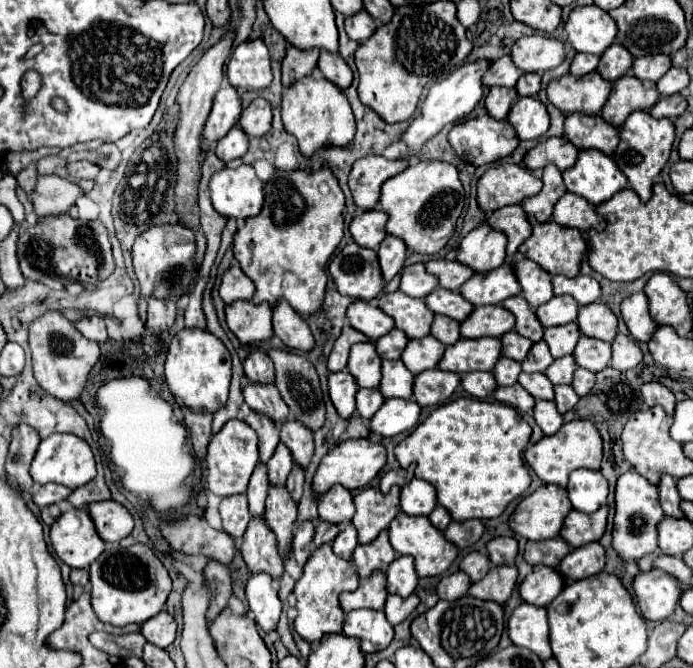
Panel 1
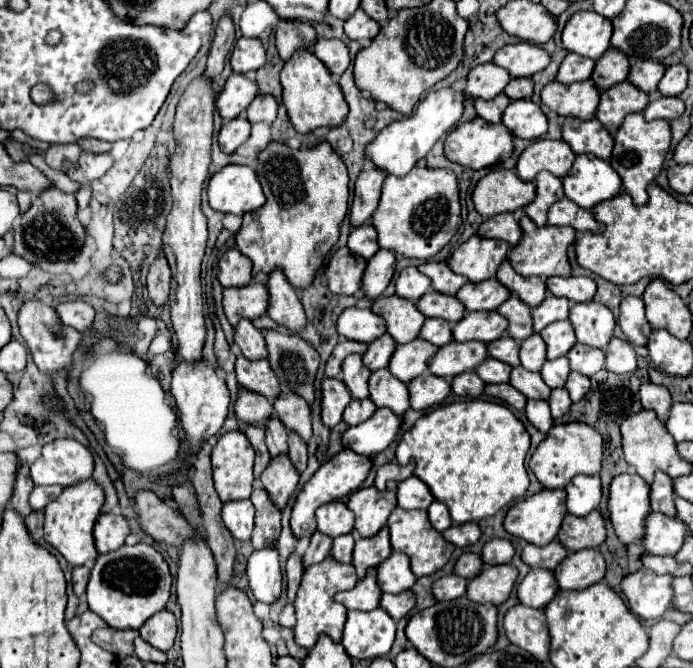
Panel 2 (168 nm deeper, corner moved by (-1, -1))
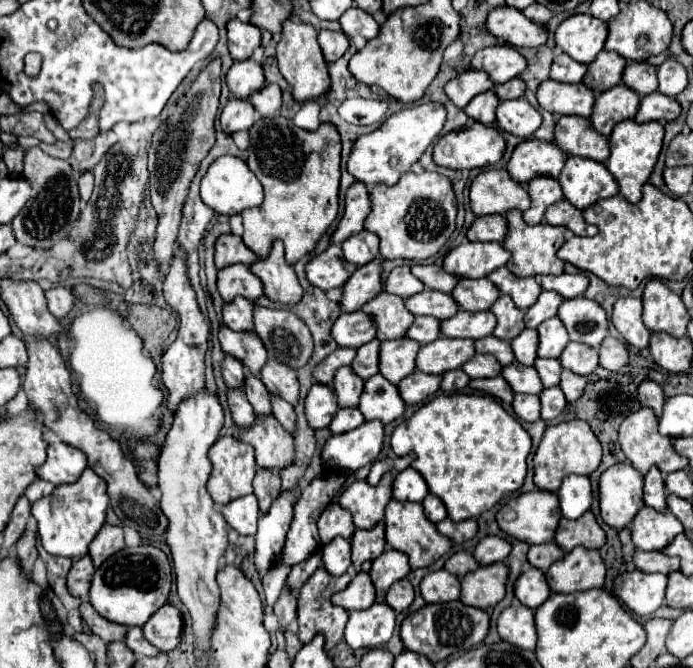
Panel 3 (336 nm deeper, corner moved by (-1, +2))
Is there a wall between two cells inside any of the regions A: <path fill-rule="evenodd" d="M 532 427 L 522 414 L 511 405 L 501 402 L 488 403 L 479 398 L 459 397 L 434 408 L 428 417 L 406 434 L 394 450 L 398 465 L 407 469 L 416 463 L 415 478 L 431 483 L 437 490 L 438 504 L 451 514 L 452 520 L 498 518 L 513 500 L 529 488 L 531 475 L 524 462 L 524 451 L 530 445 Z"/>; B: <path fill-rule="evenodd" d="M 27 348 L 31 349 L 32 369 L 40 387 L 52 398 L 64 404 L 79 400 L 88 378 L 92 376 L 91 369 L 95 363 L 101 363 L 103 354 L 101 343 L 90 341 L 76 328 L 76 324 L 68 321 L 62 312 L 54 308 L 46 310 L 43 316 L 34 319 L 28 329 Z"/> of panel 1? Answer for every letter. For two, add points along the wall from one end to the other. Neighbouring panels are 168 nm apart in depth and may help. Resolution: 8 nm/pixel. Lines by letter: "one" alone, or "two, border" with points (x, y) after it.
A: one
B: one

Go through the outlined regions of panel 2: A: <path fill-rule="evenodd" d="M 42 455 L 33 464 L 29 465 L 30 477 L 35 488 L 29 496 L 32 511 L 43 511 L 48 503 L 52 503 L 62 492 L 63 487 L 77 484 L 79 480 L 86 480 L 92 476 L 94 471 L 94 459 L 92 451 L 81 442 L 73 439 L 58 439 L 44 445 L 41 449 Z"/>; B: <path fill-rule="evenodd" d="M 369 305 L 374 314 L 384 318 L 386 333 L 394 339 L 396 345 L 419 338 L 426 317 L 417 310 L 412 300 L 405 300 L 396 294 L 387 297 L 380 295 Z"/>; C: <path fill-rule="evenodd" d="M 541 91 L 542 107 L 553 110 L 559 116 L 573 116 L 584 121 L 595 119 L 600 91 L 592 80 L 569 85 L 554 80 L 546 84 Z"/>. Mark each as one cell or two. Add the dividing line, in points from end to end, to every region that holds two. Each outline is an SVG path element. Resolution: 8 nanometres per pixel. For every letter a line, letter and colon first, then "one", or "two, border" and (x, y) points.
A: two, border (35, 486), (47, 484), (63, 486)
B: one
C: one

